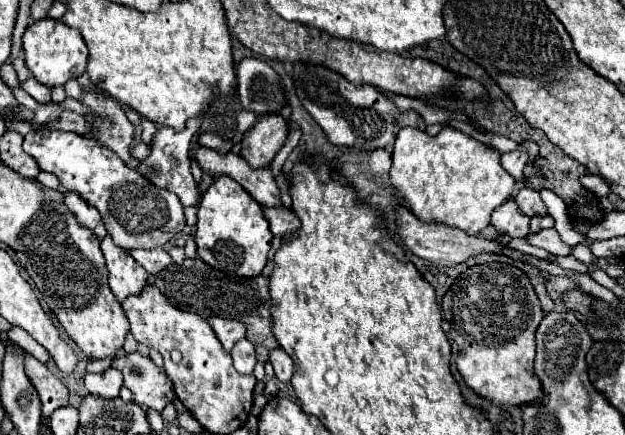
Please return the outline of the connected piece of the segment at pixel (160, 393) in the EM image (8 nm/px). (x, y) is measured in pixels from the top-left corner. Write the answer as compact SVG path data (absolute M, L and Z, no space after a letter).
M139 353L113 359L113 367L125 377L125 387L139 405L163 411L167 401L175 399L171 379L149 359Z

